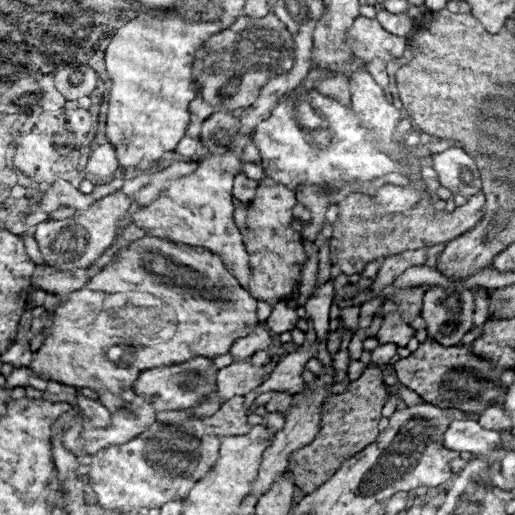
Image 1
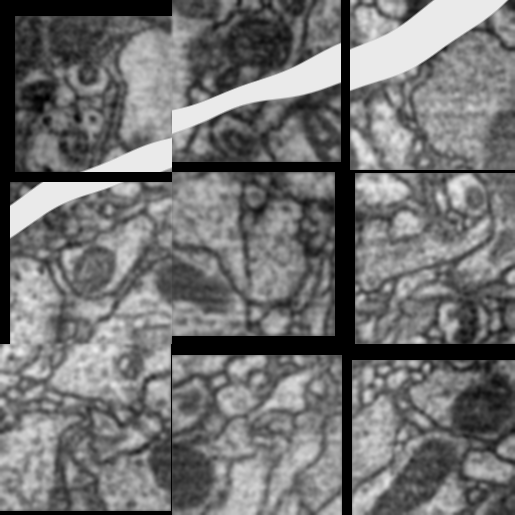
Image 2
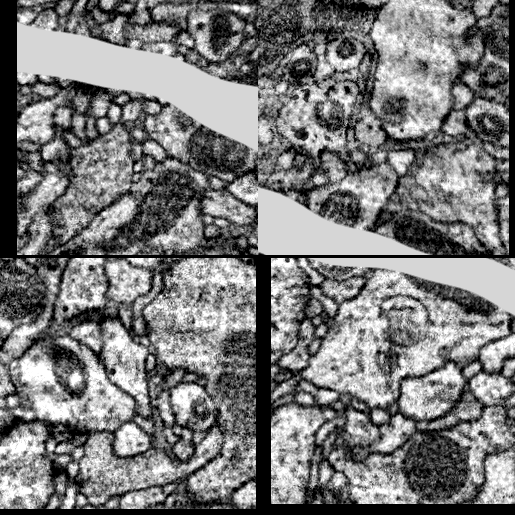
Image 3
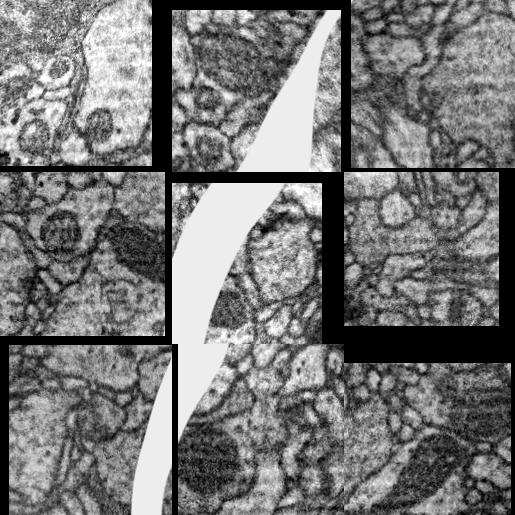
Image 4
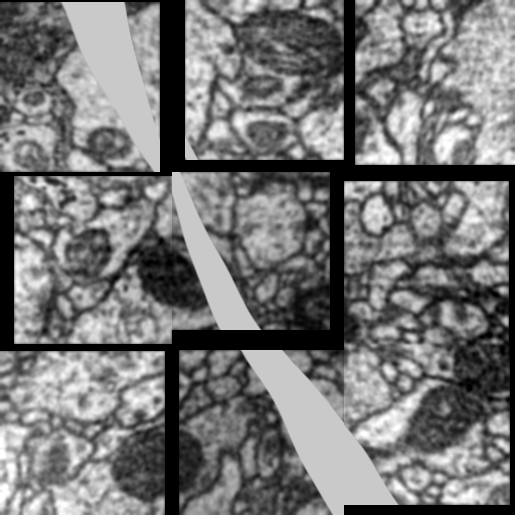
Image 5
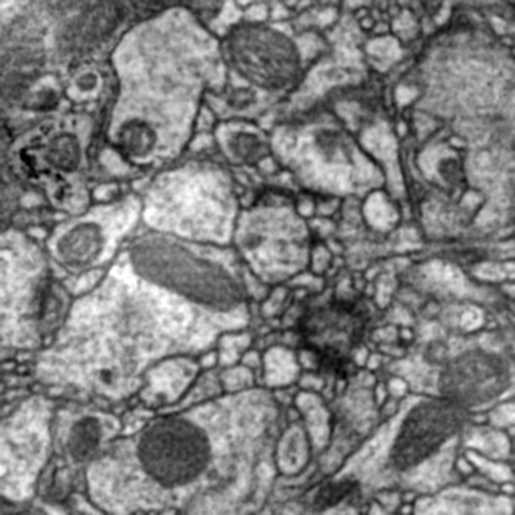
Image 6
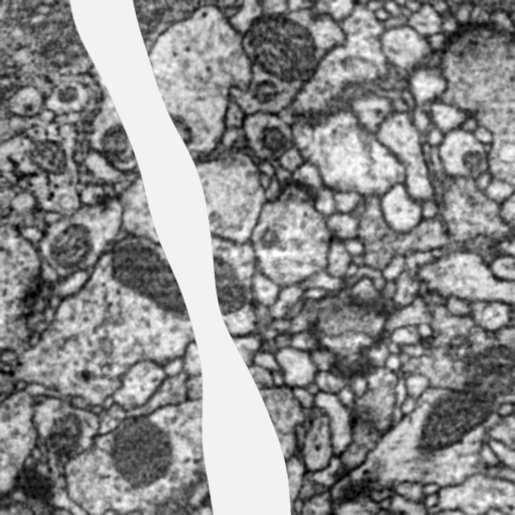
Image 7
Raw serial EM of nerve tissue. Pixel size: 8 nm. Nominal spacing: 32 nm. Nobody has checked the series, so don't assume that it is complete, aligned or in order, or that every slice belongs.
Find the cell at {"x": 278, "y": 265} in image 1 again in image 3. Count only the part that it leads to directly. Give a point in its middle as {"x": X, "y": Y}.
{"x": 22, "y": 479}

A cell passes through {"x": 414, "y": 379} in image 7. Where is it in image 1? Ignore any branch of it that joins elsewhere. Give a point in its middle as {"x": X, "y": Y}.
{"x": 411, "y": 399}

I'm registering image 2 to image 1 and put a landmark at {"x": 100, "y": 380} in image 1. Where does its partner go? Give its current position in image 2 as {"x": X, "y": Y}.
{"x": 112, "y": 392}

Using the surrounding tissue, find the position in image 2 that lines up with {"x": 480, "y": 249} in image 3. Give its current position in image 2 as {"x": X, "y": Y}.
{"x": 225, "y": 277}

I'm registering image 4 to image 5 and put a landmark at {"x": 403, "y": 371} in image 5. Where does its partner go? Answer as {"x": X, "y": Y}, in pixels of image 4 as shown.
{"x": 405, "y": 420}

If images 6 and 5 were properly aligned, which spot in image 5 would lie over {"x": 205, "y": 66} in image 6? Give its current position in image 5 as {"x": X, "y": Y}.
{"x": 216, "y": 52}

